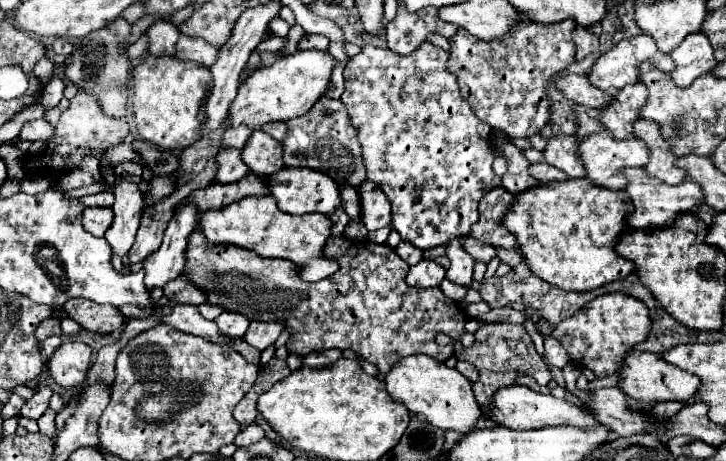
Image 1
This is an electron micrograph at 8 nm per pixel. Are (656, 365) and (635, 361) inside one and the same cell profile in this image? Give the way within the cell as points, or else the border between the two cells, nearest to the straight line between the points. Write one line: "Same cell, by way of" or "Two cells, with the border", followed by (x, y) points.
Same cell, by way of (645, 366)

